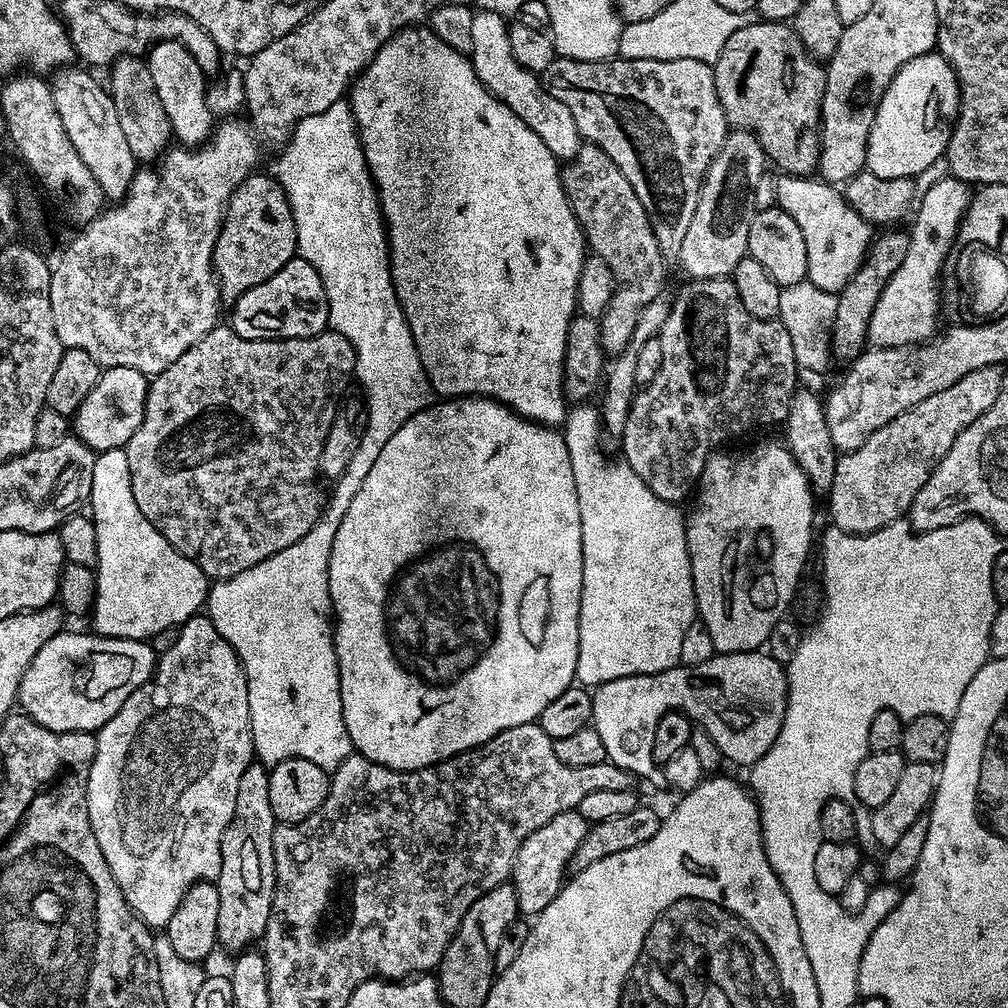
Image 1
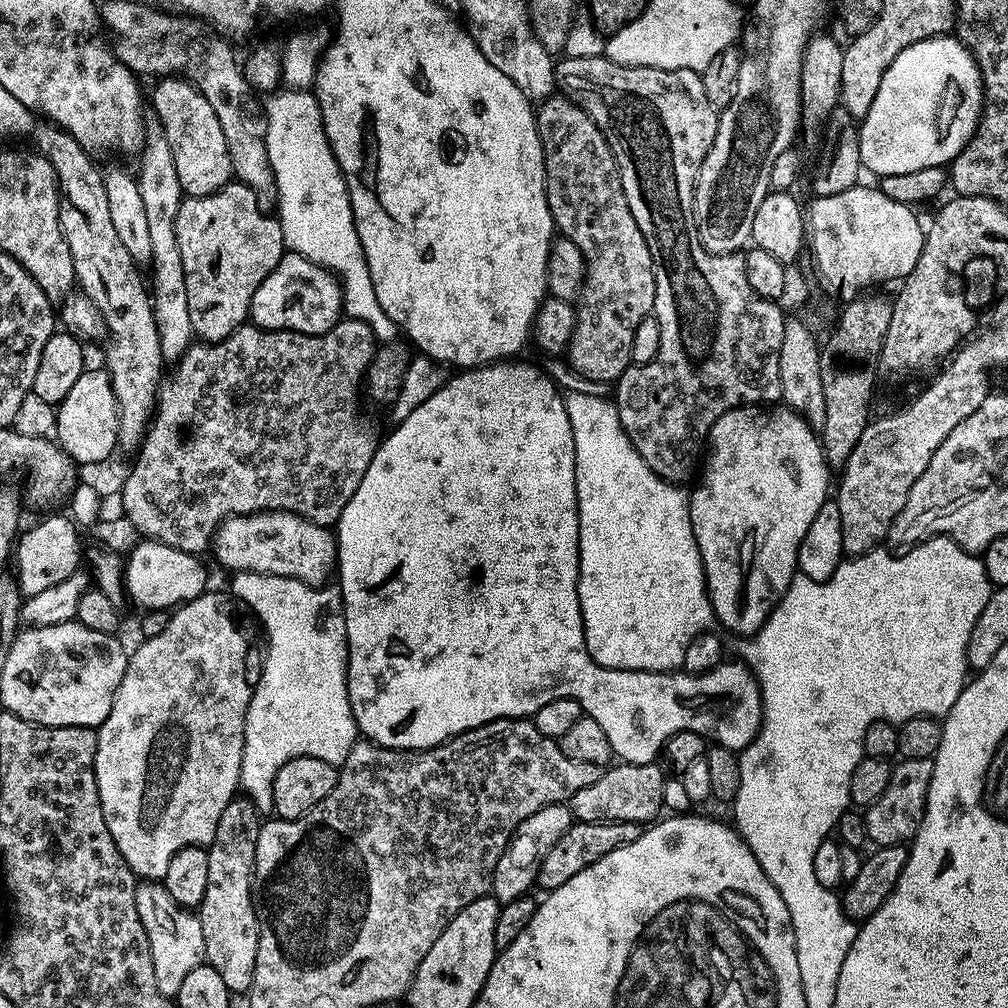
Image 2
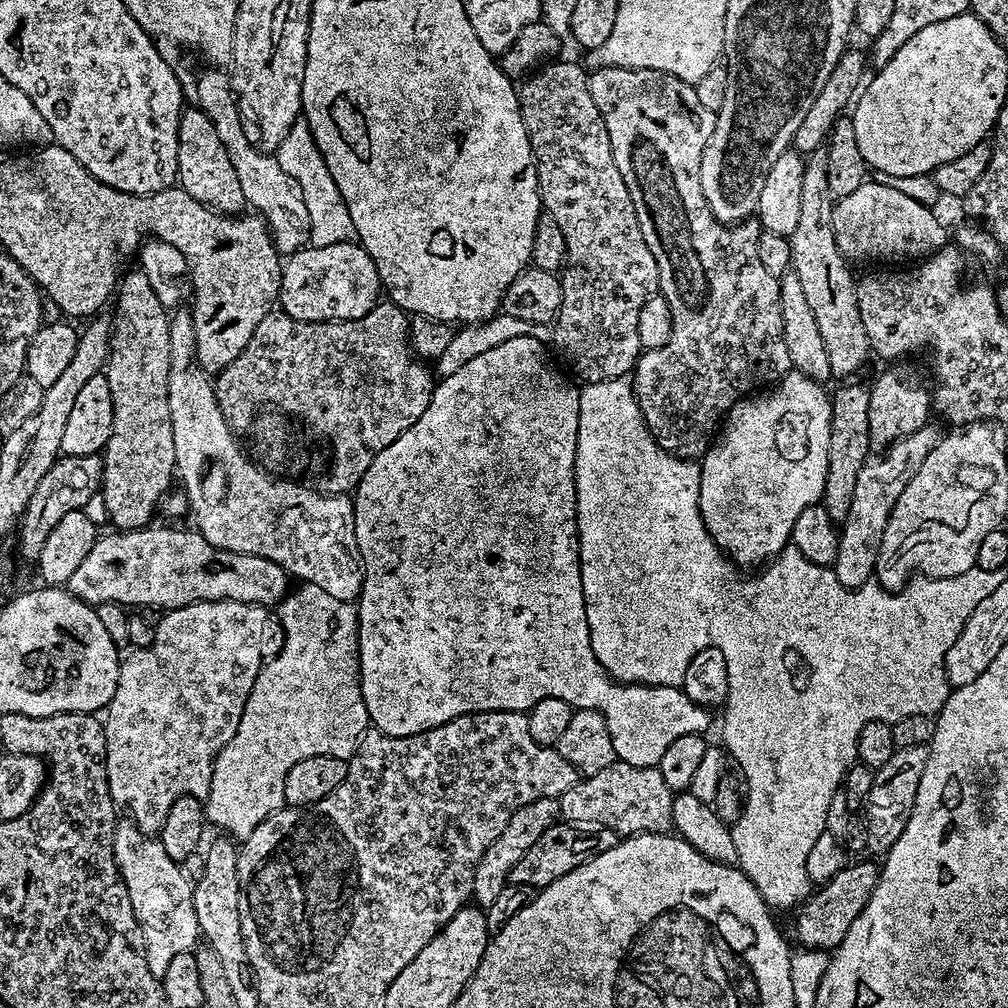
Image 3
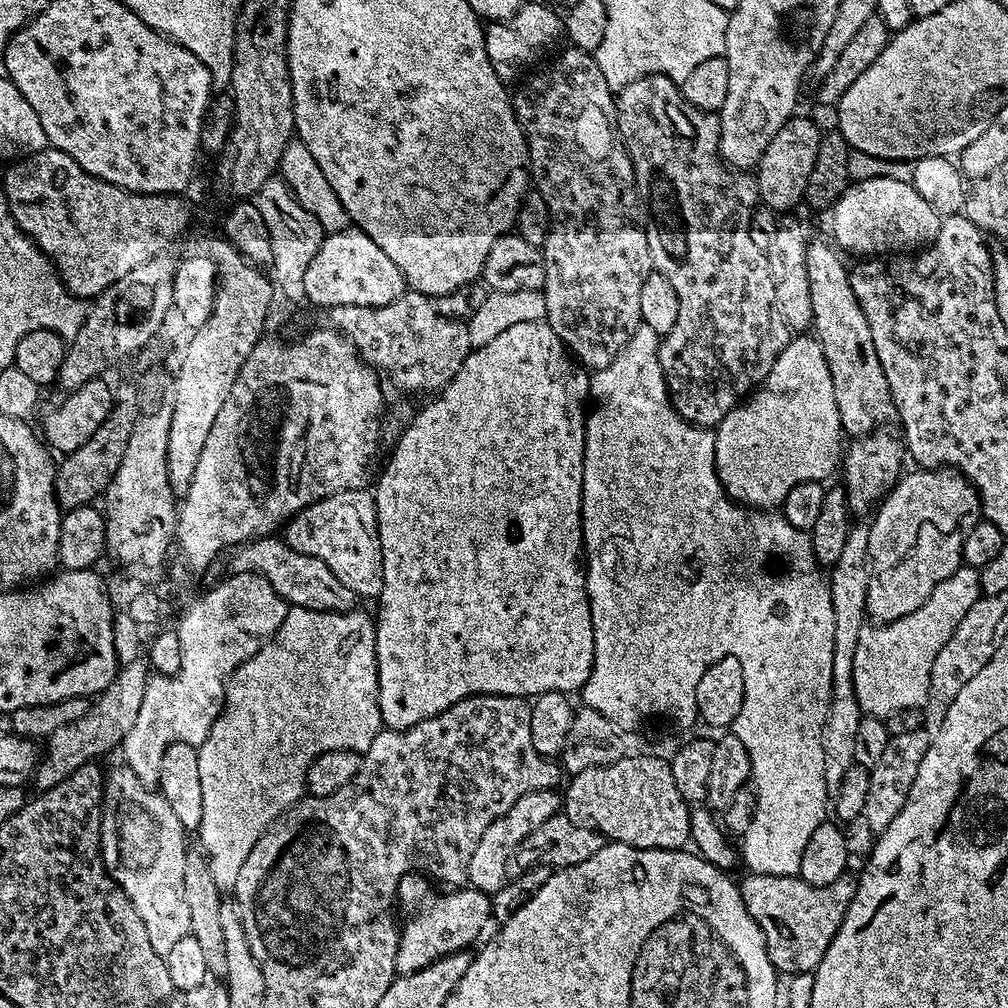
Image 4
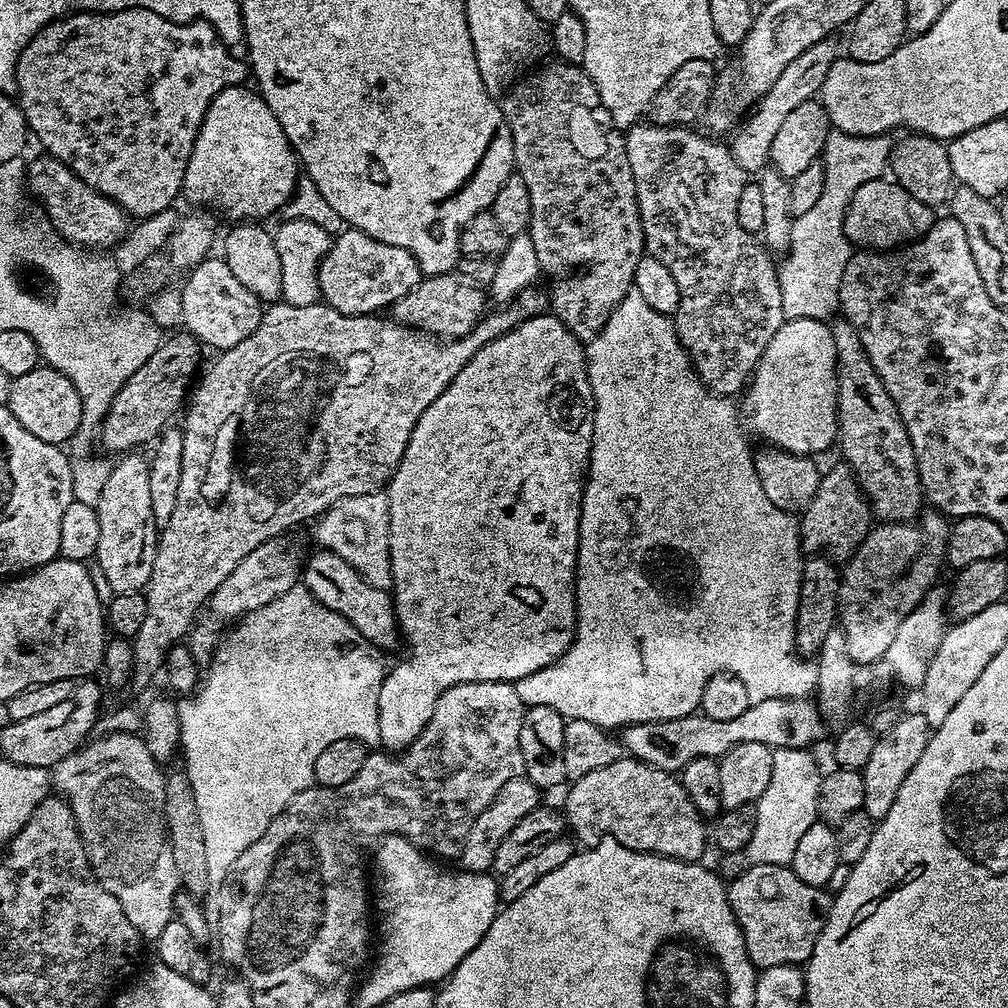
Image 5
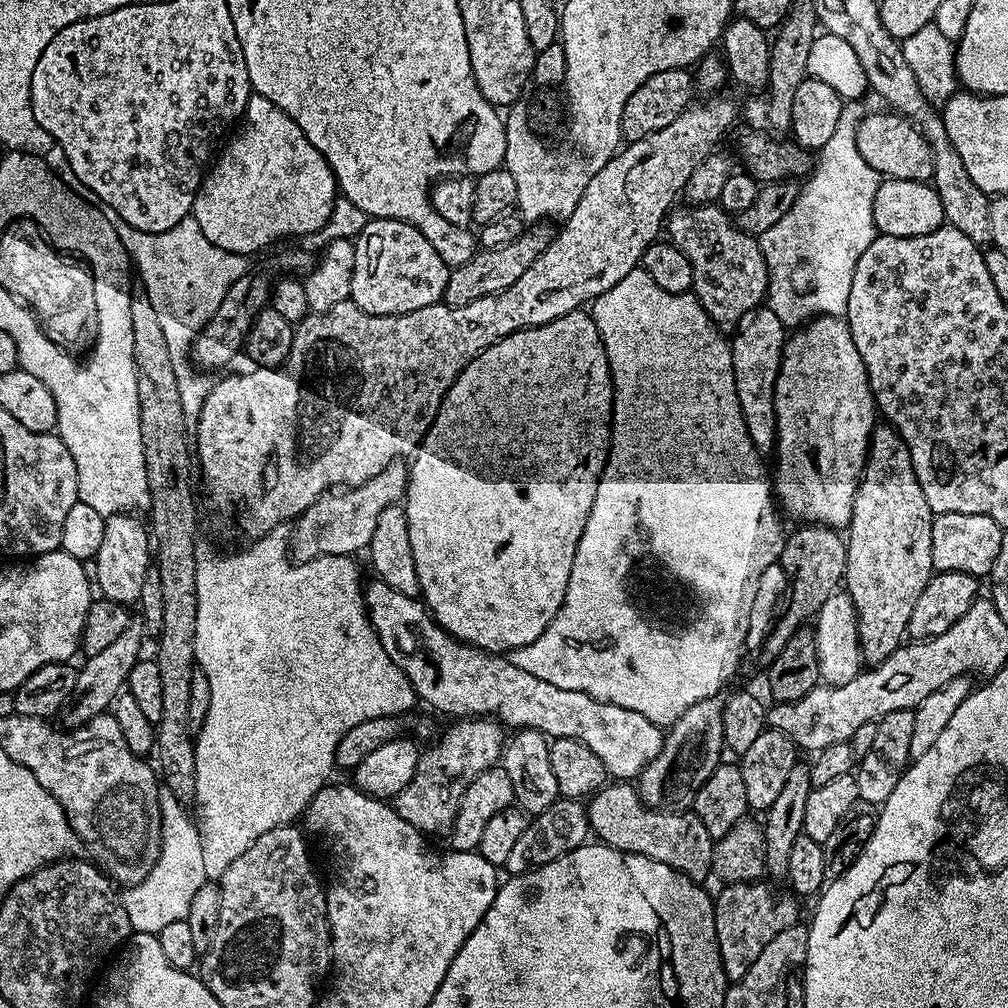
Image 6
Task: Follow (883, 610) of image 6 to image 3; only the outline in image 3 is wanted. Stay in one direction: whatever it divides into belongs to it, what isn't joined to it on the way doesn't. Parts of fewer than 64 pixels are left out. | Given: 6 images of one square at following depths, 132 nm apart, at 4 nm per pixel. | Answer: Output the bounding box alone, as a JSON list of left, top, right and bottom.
[788,146,870,378]

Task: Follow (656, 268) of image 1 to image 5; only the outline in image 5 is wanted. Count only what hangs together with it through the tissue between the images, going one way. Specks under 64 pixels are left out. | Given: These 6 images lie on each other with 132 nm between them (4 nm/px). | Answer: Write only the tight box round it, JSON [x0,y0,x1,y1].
[502,63,646,342]

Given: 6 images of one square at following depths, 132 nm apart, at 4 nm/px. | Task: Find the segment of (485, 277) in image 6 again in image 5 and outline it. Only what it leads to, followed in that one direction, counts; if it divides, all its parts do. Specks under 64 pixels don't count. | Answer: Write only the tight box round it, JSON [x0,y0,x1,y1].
[391,271,486,338]

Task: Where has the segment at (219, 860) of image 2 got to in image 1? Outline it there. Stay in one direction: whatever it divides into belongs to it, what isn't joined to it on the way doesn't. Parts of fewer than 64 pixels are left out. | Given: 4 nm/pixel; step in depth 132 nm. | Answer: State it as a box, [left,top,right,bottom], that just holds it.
[214,762,277,954]

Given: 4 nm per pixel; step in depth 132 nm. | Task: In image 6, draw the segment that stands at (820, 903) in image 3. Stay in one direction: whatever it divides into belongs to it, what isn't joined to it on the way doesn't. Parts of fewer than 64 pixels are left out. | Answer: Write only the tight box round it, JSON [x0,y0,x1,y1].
[712,882,797,981]

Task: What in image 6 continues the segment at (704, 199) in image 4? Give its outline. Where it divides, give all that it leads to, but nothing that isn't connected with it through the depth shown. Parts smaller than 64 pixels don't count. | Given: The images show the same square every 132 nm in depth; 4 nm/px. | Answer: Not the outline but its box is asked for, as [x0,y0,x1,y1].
[666,203,768,330]

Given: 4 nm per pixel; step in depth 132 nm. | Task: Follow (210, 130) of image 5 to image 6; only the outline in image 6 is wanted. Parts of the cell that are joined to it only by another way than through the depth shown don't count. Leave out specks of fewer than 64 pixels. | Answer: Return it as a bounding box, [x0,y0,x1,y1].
[191,100,337,258]

